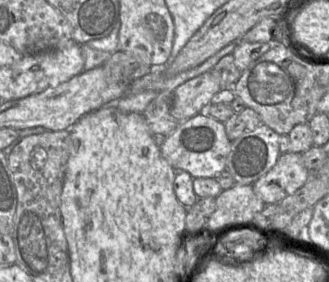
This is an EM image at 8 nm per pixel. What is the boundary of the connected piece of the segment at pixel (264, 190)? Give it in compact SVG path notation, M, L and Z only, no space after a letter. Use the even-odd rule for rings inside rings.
M286 152L252 186L255 194L265 204L278 204L302 187L310 177L311 172L303 164L302 153Z

